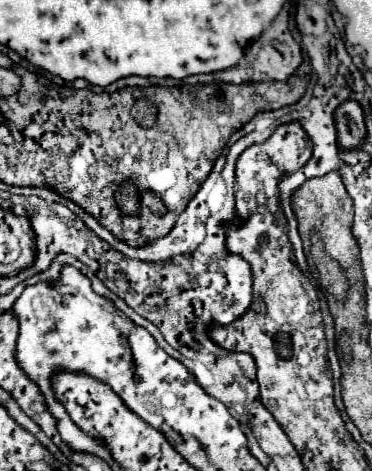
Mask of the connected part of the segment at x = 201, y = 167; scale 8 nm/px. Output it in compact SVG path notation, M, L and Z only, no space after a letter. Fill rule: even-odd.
M301 63L299 71L295 71L287 81L261 81L261 83L241 83L241 85L223 83L223 81L215 81L211 85L199 83L199 89L189 89L189 105L187 105L187 89L179 89L179 87L125 87L115 93L101 93L101 95L89 89L81 89L61 99L59 85L53 85L45 77L35 77L35 81L27 85L27 93L31 93L27 101L31 101L31 105L35 105L35 113L43 117L43 137L39 137L39 145L47 149L47 165L43 165L43 169L35 169L35 173L31 173L31 181L39 181L39 187L53 189L59 195L75 201L79 207L91 213L105 229L109 229L115 237L127 241L129 245L143 245L151 239L169 233L171 225L175 225L175 219L187 207L187 201L199 191L199 187L207 179L213 163L221 155L225 141L229 141L231 133L237 131L241 125L245 125L259 111L279 109L299 101L299 97L307 89L309 71L311 71L309 63ZM141 97L149 97L149 101L155 103L157 107L157 121L149 129L137 125L131 117L131 107ZM125 179L133 179L139 191L149 189L155 195L159 195L167 207L167 213L157 217L151 211L147 211L147 219L145 219L145 211L139 211L135 215L123 215L115 203L115 189L117 183Z

